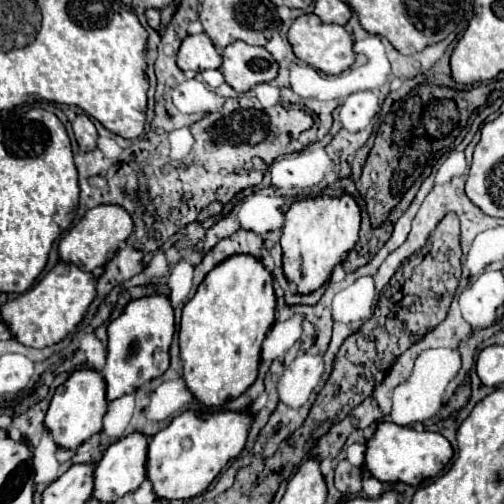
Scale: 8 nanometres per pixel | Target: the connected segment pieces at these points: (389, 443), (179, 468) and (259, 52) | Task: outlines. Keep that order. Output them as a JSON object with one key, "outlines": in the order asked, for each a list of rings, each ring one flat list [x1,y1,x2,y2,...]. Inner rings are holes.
{"outlines":[[[381,422,377,426,375,436,367,442,365,450,365,466,369,472,381,482,403,482,411,486,419,486,421,480,429,480,437,476,453,458,453,448,449,440,437,432,417,432,413,428,397,426,393,422]],[[185,410,183,414,173,418,167,428,157,432,149,440,147,478,153,482,155,494,169,500,201,494,227,466,227,462,241,454,251,424,253,414,249,410,215,410,207,414,201,414,197,410]],[[233,42,223,50,221,72,225,82,239,94,251,90,259,82,271,82,277,76,277,62,261,48,247,42]]]}

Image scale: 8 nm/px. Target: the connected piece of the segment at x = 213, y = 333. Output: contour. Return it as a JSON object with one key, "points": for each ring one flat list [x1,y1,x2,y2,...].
{"points":[[235,254,235,258,227,258,227,262,221,262,205,276,195,296,185,304,179,324,183,380,199,402,221,406,227,400,241,396,255,382,261,364,261,344,275,322,275,306,277,296,273,290,273,276,263,262,251,254]]}

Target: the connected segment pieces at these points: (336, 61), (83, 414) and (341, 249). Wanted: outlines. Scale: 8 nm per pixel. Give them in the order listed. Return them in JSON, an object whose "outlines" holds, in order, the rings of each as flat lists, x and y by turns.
{"outlines":[[[315,14,299,16,291,24,287,38,289,38,289,44,293,46,293,52,299,60,319,68,325,74,341,74,343,70,347,70,355,62,355,52,351,50,353,40,345,32,345,28,339,26,339,24,323,24]],[[93,368,73,370,71,376,67,378,67,382,55,390,55,396,53,396,47,416,45,416,45,426,49,428,49,432,53,434,53,438,59,446,77,448,89,436,101,432,103,418,107,414,107,406,109,406,109,400,107,400,105,378]],[[353,194,341,196,317,196,303,198,291,204,283,224,283,272,289,282,297,284,301,294,317,290,329,276,331,270,343,260,343,254,357,242,361,224,361,208]]]}

